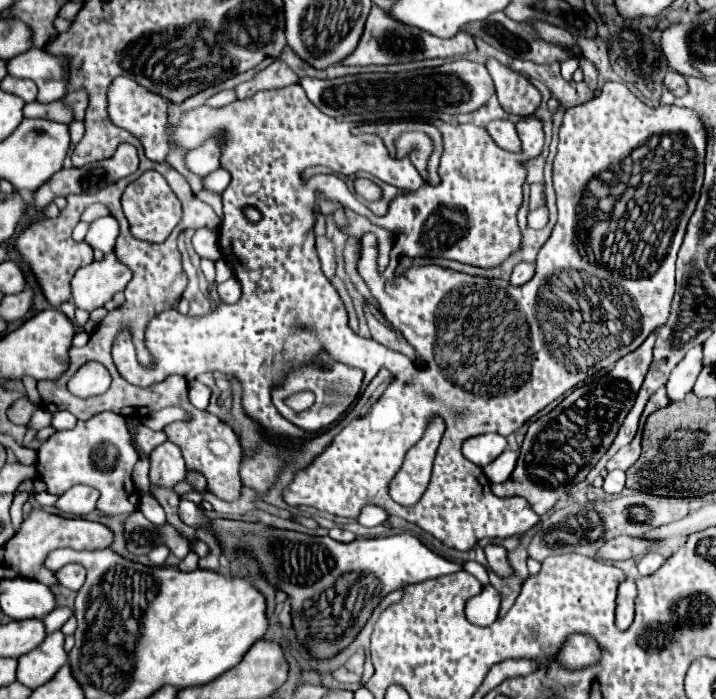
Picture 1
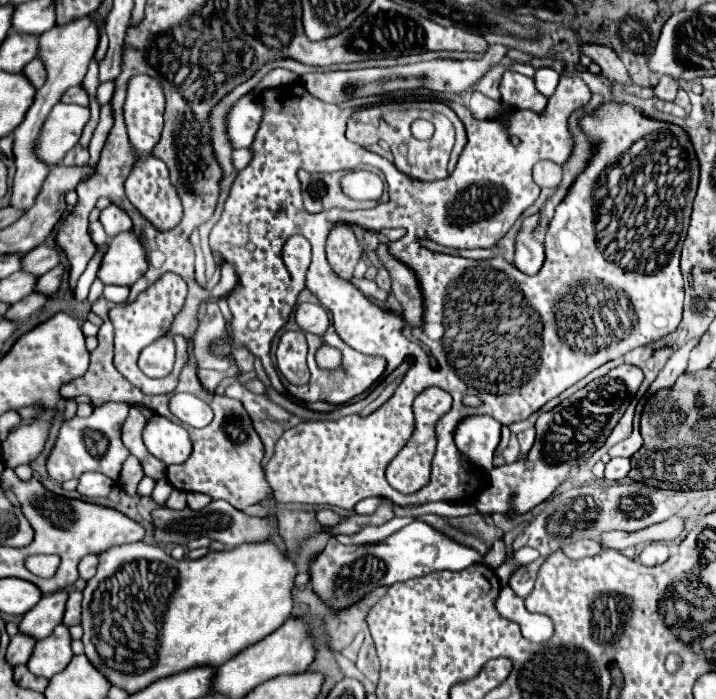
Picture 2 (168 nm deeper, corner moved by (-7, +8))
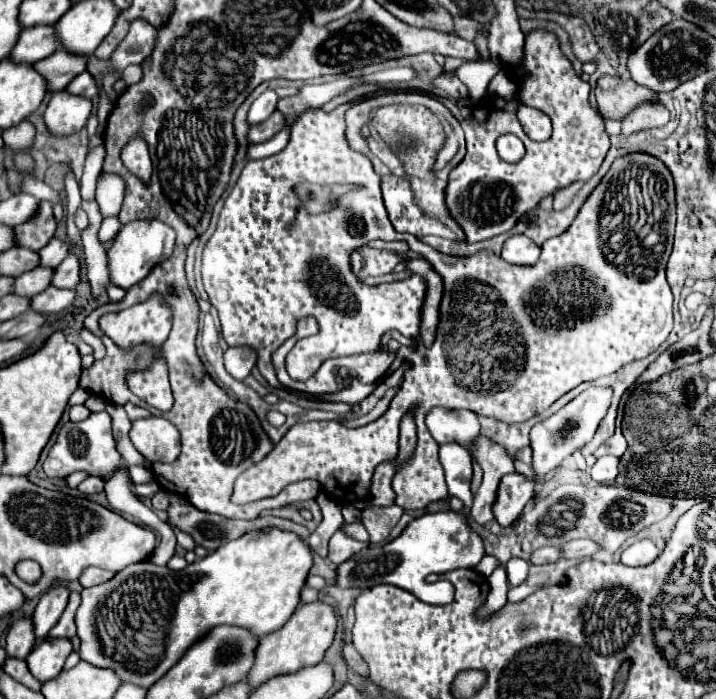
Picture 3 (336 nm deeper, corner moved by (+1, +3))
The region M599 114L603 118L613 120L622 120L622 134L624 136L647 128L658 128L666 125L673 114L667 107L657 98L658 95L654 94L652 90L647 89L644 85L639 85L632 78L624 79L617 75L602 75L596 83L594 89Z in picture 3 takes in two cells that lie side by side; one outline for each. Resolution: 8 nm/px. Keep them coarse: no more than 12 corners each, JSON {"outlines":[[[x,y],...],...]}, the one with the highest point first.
{"outlines":[[[602,75],[594,94],[601,117],[624,120],[658,97],[632,78]],[[660,98],[639,103],[622,120],[624,136],[666,125],[673,114]]]}

